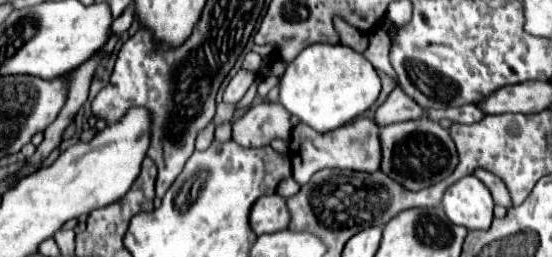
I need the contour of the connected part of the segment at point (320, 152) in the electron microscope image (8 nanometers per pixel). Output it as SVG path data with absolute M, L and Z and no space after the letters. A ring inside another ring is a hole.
M356 118L350 124L344 124L326 134L314 132L308 124L298 124L292 132L290 140L290 160L294 170L294 180L302 186L306 184L314 172L322 168L340 168L340 170L356 170L356 172L376 172L380 164L380 126L374 124L372 118Z

